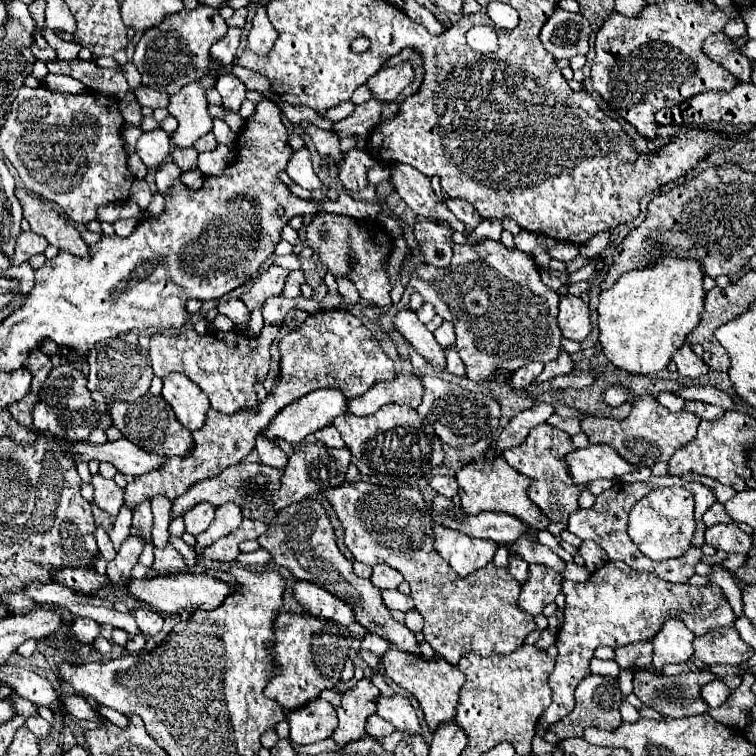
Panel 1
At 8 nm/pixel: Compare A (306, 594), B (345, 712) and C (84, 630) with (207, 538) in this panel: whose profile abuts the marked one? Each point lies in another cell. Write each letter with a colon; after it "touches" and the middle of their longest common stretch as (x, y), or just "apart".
A: apart
B: apart
C: apart

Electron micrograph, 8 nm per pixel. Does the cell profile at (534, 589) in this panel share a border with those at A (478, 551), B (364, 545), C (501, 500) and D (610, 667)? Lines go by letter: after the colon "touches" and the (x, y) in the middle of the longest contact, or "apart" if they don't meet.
A: apart
B: touches (520, 606)
C: apart
D: apart

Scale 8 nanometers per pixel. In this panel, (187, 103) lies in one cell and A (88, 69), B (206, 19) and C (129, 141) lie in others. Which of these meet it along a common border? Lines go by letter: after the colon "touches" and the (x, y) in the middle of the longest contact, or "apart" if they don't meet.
A: apart
B: touches (193, 81)
C: apart

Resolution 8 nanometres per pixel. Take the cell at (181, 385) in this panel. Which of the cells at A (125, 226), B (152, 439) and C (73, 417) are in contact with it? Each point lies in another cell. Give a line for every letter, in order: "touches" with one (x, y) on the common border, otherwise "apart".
A: apart
B: touches (175, 415)
C: apart

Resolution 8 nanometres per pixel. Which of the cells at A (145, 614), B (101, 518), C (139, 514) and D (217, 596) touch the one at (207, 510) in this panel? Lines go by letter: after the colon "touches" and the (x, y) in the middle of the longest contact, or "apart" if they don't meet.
A: apart
B: apart
C: apart
D: apart

